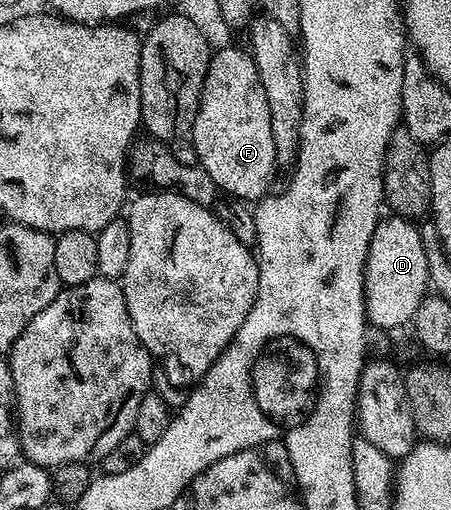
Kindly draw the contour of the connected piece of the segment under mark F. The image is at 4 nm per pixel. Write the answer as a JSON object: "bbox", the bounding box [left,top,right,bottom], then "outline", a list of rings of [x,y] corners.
{"bbox":[189,46,277,200],"outline":[[[227,46],[212,53],[199,97],[199,111],[189,137],[197,148],[199,165],[213,176],[215,185],[224,195],[258,200],[272,189],[271,177],[277,171],[277,163],[269,102],[265,100],[265,88],[255,60],[246,49]]]}

